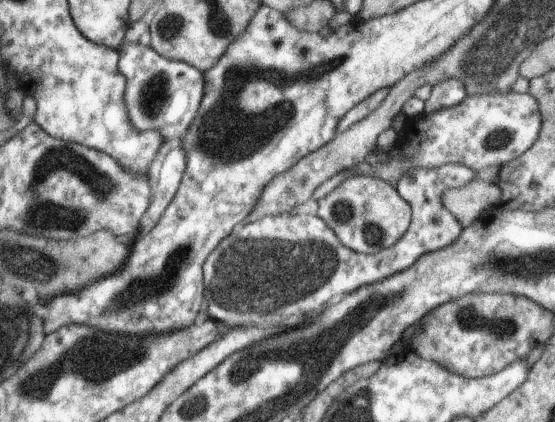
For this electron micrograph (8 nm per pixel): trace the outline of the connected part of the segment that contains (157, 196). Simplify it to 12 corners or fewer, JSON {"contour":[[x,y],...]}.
{"contour":[[182,139],[158,170],[156,192],[147,208],[157,223],[174,200],[186,168]]}

